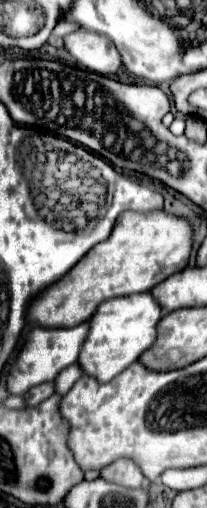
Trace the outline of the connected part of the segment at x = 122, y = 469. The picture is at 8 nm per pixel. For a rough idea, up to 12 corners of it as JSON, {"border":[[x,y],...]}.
{"border":[[128,458],[102,468],[100,476],[126,488],[144,486],[140,466]]}

